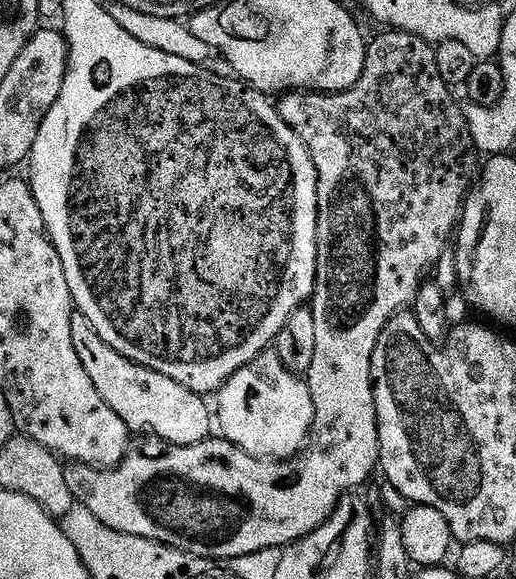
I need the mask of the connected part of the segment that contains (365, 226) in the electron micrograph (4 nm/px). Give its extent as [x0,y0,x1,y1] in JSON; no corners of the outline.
[64,30,480,560]

